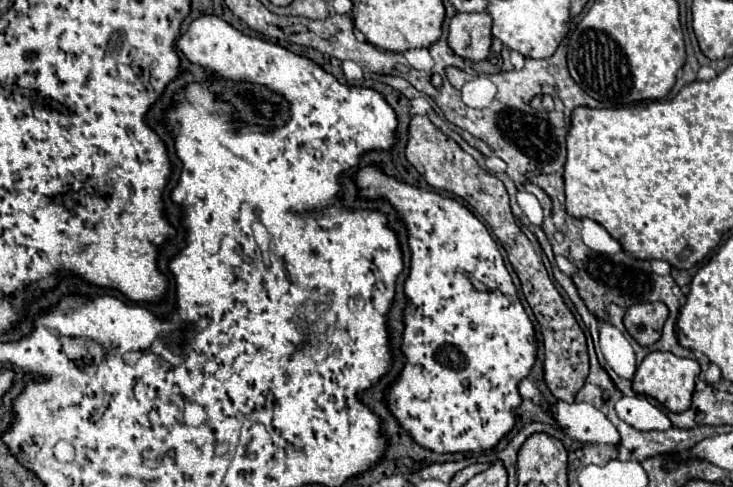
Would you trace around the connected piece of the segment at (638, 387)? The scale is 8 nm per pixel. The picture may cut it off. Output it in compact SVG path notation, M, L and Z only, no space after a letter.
M652 351L650 355L644 357L640 367L636 369L636 375L632 379L632 389L640 395L654 397L672 413L682 413L690 407L690 399L694 393L694 381L698 377L698 373L700 373L700 365L696 359L684 359L684 357L676 357L672 353Z

